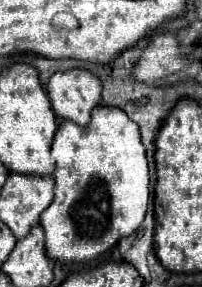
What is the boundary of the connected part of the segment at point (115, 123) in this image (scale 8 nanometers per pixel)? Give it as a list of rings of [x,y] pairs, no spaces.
[[[98,107],[94,109],[92,121],[86,125],[86,129],[78,129],[78,125],[62,121],[54,135],[52,151],[56,157],[56,193],[40,219],[40,225],[46,233],[46,255],[60,263],[90,263],[114,247],[122,237],[134,235],[144,221],[150,195],[150,177],[138,125],[134,125],[134,121],[130,121],[122,109]]]

